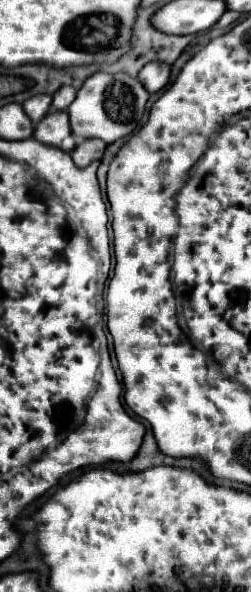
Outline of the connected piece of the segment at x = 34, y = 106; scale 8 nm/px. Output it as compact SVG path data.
M45 94L33 96L33 98L23 102L23 110L27 112L27 116L31 118L33 124L37 124L49 112L49 108L51 108L51 98L45 96Z

